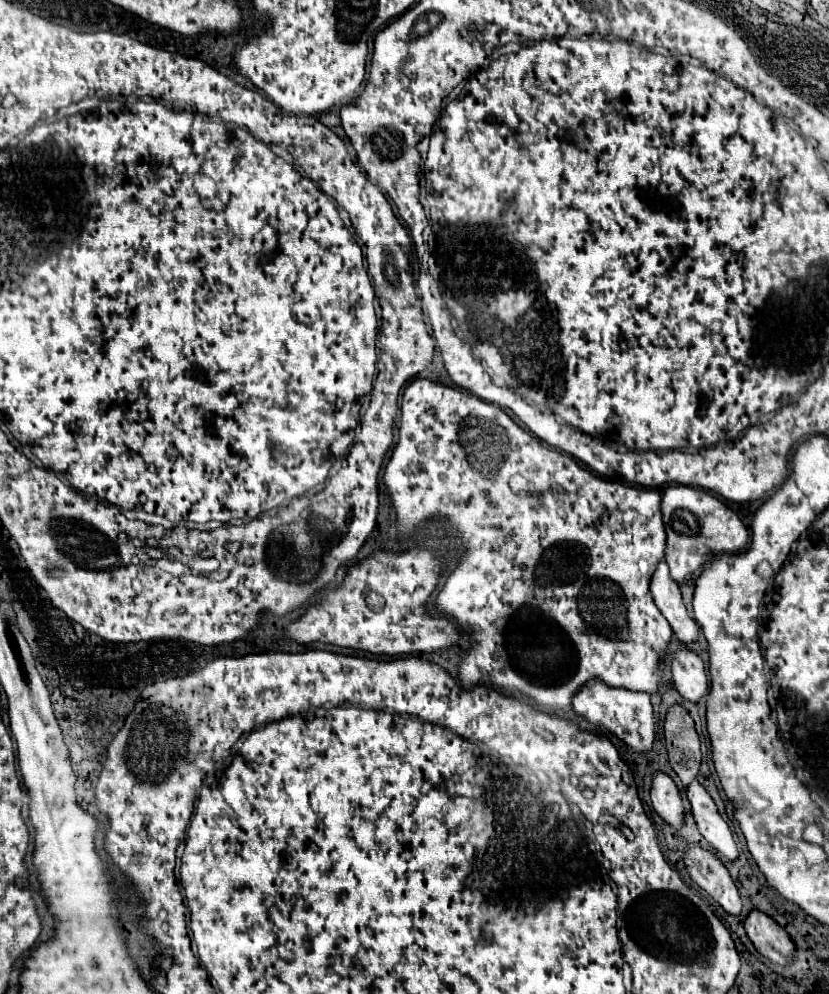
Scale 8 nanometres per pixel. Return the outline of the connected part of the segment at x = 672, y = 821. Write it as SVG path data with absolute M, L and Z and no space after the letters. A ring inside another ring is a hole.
M656 771L650 789L654 811L674 829L684 825L684 805L678 793L676 783L664 771Z

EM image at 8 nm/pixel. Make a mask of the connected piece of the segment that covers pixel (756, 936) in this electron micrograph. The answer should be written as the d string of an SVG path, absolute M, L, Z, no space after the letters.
M752 909L744 921L744 929L760 955L778 965L792 961L794 943L790 941L788 933L766 913Z

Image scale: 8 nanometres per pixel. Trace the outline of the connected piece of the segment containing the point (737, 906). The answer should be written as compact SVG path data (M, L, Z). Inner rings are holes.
M690 845L684 853L684 865L692 881L700 889L704 889L714 901L718 901L728 913L740 913L742 901L738 889L724 863L712 851L702 849L700 845Z

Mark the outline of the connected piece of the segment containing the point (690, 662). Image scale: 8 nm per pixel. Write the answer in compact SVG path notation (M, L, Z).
M680 647L672 655L672 681L678 693L688 701L698 701L708 691L708 679L702 659L688 647Z

